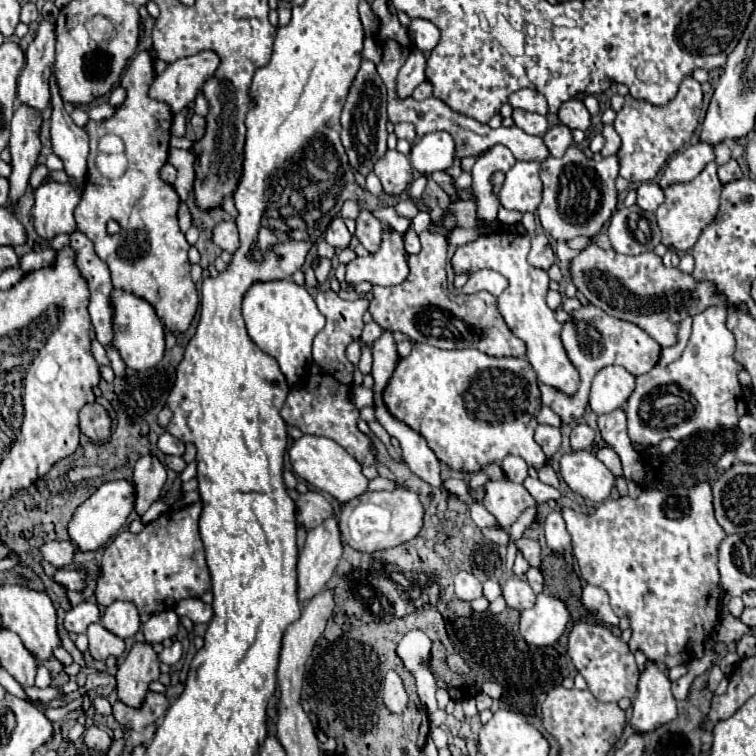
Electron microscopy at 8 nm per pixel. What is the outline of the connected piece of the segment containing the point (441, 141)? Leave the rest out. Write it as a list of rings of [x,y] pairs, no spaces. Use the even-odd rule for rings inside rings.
[[[432,132],[414,144],[410,162],[420,174],[428,176],[436,170],[448,170],[454,164],[454,154],[454,138],[448,132]]]

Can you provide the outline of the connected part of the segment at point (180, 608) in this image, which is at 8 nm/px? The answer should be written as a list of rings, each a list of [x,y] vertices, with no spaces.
[[[200,598],[178,600],[176,606],[174,606],[174,612],[178,616],[188,616],[194,624],[198,624],[198,622],[210,622],[210,616],[214,616],[212,606],[204,604]]]

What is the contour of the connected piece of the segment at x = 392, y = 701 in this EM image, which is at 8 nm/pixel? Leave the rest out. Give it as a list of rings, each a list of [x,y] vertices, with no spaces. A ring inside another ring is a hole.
[[[393,670],[387,672],[383,686],[382,698],[390,712],[404,712],[408,704],[408,695],[404,688],[402,678]]]

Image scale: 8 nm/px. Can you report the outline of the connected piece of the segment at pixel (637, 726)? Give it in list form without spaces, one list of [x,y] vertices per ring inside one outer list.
[[[646,662],[640,674],[636,700],[632,702],[630,728],[638,734],[650,734],[652,730],[668,724],[676,718],[676,700],[670,692],[670,680],[664,670],[654,662]]]

